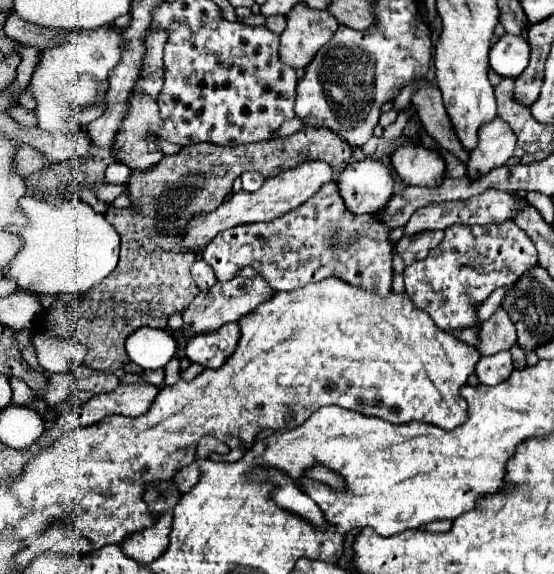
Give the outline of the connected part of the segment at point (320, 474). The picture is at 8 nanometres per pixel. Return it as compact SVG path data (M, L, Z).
M312 468L306 472L306 476L310 476L312 480L322 480L326 484L338 484L338 476L334 476L328 468Z

